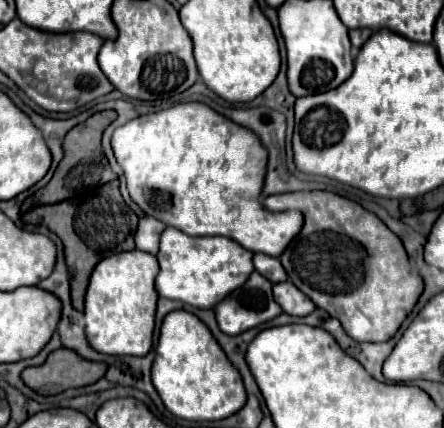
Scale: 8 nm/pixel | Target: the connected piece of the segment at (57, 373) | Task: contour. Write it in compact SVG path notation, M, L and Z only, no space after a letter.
M58 349L38 367L22 371L22 381L40 395L56 395L70 387L84 387L96 383L106 373L104 363L90 363L80 359L74 351Z

